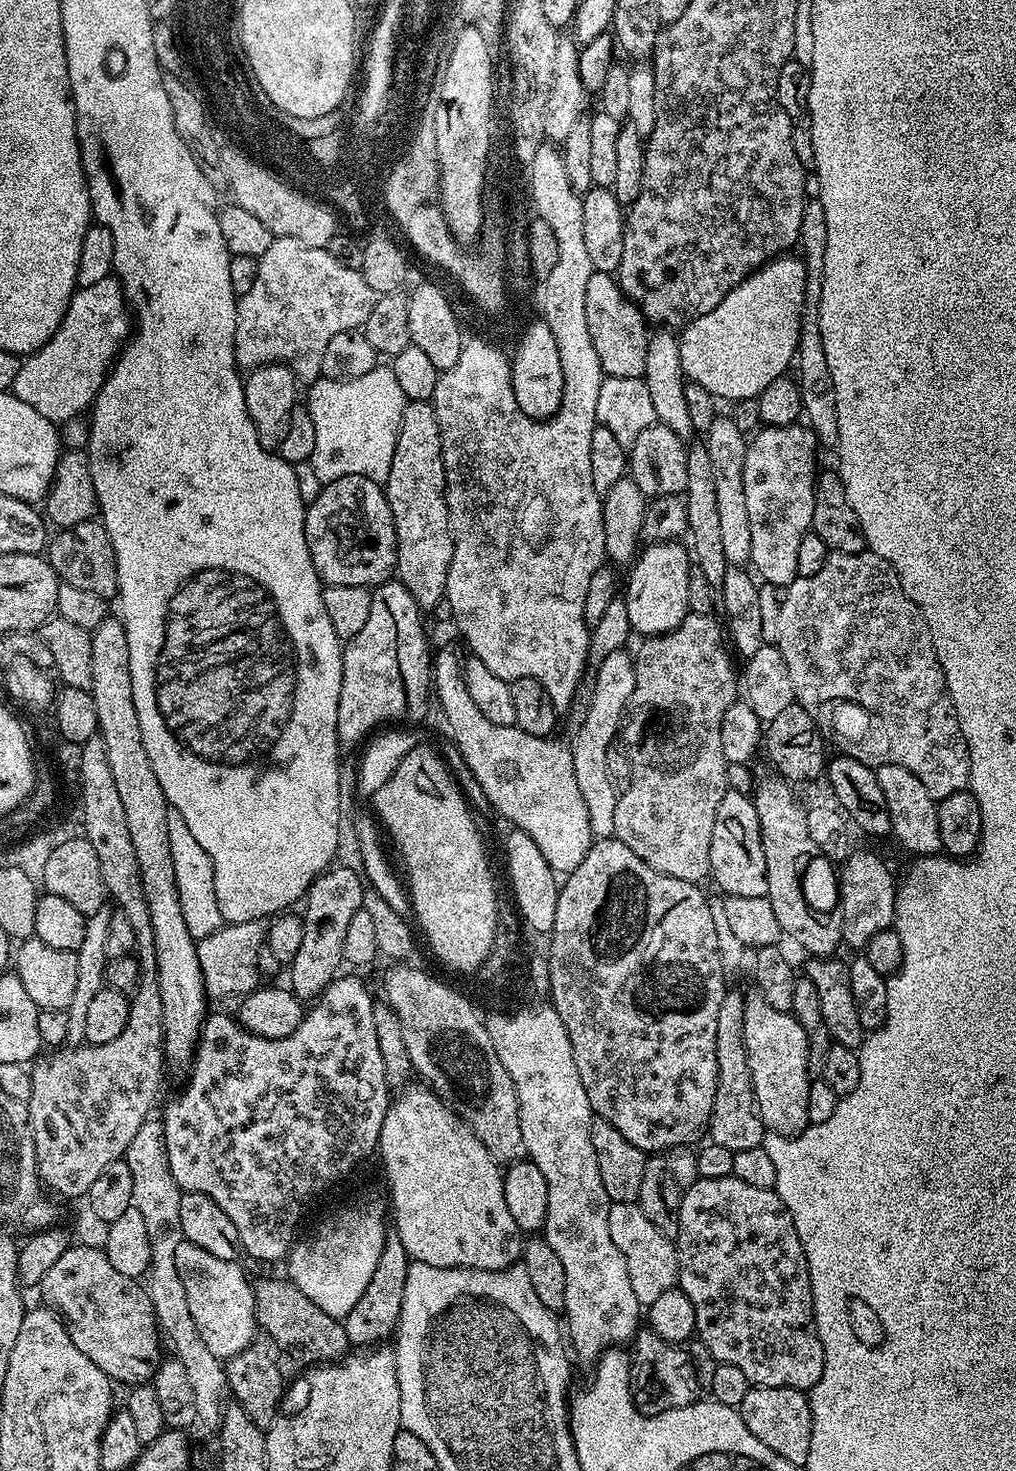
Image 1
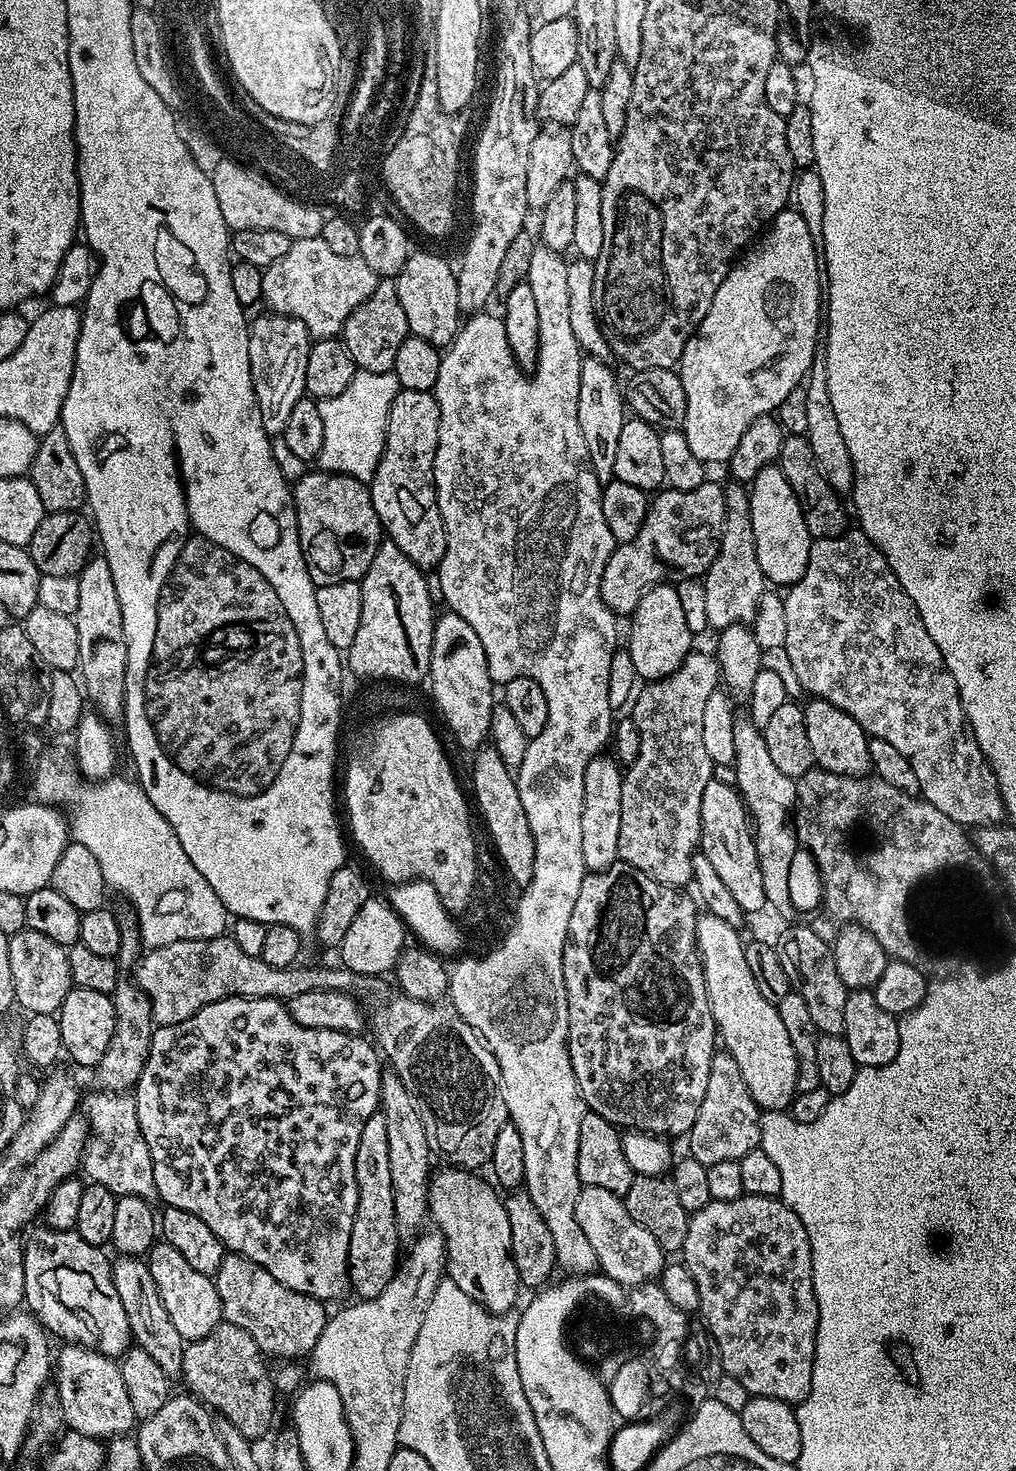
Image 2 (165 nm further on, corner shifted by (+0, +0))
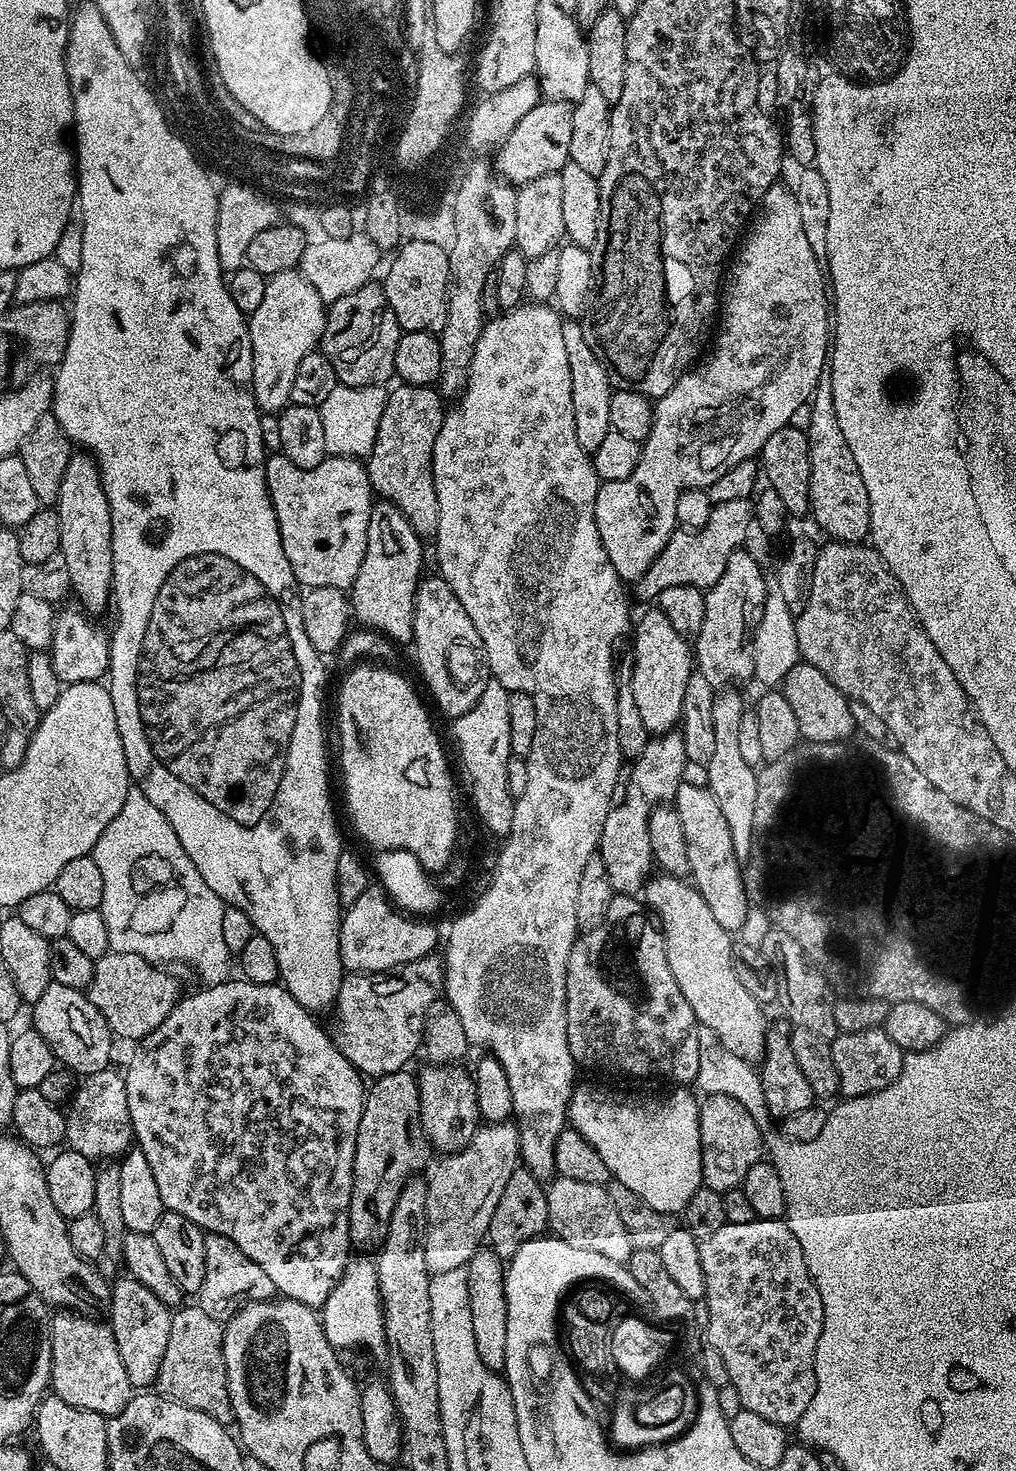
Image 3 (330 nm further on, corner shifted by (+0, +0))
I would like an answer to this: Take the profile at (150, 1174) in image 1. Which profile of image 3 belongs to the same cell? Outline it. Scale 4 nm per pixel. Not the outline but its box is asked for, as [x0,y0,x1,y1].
[64,1066,134,1162]

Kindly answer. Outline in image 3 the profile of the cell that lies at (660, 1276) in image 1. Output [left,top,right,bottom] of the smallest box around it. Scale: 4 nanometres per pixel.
[546,1176,634,1264]

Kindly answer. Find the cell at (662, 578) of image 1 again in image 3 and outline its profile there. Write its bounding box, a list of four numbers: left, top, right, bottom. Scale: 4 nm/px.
[632,606,694,734]

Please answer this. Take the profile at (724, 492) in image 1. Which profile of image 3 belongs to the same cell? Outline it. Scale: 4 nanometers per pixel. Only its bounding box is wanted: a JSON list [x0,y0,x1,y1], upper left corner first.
[694,550,770,690]

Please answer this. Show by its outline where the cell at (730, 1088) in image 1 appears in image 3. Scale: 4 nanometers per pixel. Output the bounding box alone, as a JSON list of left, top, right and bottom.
[699,1092,766,1193]

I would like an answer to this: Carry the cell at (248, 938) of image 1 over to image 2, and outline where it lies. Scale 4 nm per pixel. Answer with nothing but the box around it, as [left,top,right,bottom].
[134,935,509,1170]

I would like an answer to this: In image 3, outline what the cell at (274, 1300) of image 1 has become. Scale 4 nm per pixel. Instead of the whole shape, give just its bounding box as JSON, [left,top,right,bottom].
[198,1232,277,1318]

